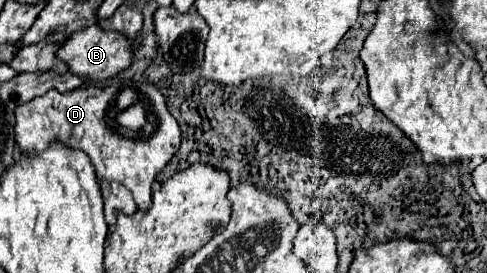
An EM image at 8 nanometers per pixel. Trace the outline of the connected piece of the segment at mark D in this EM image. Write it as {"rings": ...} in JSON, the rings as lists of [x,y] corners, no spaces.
{"rings":[[[146,83],[146,95],[150,97],[154,115],[158,117],[156,131],[148,139],[132,139],[126,137],[106,123],[106,113],[114,105],[114,85],[106,87],[78,87],[66,93],[60,93],[56,89],[50,89],[46,95],[34,97],[28,103],[18,105],[16,113],[16,143],[22,151],[44,151],[50,141],[62,141],[64,145],[70,145],[72,149],[84,151],[92,165],[96,167],[96,175],[102,179],[118,181],[126,185],[140,211],[146,211],[152,203],[152,183],[156,175],[162,171],[162,167],[172,159],[172,155],[180,147],[180,127],[178,121],[168,113],[164,95],[154,87]]]}

